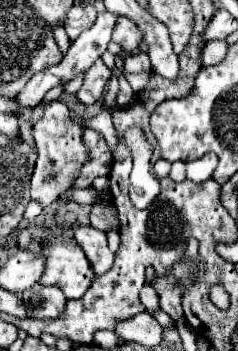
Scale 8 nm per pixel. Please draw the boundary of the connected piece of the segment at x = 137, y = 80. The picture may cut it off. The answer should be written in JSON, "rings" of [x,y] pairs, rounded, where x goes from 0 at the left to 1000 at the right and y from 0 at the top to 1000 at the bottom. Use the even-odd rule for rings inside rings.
{"rings":[[[605,202],[605,208],[580,208],[580,214],[529,214],[546,248],[563,254],[563,265],[588,265],[597,254],[613,254],[613,236],[630,231],[630,214],[639,202]]]}

